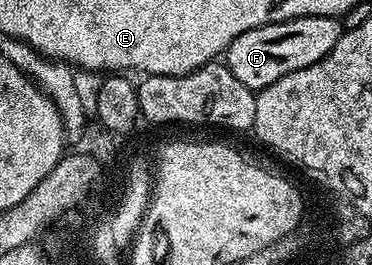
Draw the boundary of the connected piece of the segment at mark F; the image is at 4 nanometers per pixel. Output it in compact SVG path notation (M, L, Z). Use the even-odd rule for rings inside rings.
M305 16L256 26L256 30L240 34L240 38L226 47L224 62L228 70L236 74L236 79L244 82L244 86L261 90L284 78L284 74L292 74L296 70L304 70L304 66L312 66L312 62L320 62L320 58L324 58L324 54L328 54L328 50L332 50L341 38L344 31L342 23L337 16Z

